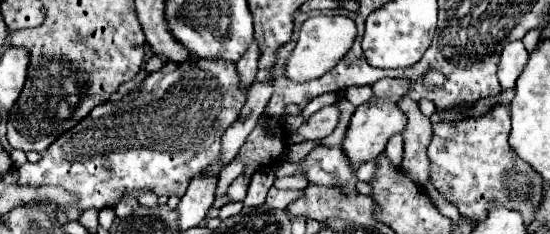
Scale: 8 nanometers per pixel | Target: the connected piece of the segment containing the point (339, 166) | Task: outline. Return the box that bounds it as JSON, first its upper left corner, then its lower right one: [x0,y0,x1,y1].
[274,146,356,192]

